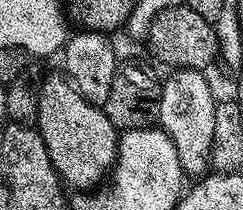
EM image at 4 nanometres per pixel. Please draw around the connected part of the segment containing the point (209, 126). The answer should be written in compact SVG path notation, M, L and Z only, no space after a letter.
M182 68L172 73L169 81L161 84L159 102L159 126L175 142L181 168L190 177L197 178L209 168L211 138L215 138L215 110L218 101L213 100L213 88L206 73L200 68Z

